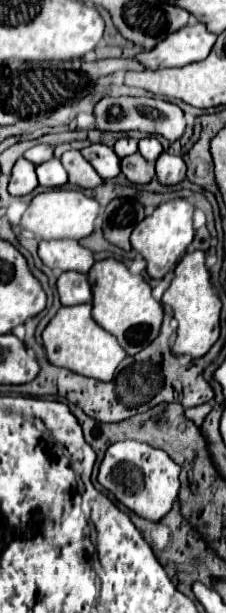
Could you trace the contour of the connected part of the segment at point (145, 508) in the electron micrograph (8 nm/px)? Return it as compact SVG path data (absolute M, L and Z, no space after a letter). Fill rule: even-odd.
M126 439L108 447L106 457L100 465L98 481L130 511L138 513L140 517L160 521L164 515L168 515L174 501L178 499L180 467L170 459L166 451L150 447L148 443L142 443L142 441Z

